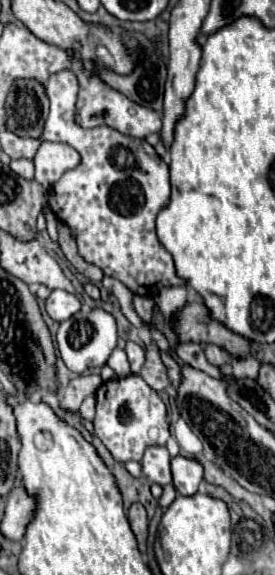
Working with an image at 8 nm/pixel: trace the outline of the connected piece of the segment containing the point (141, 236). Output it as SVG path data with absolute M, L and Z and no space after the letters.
M63 70L49 78L47 86L47 98L49 98L49 118L45 120L41 138L49 142L67 142L81 154L81 164L61 176L51 186L49 192L49 206L55 212L55 216L69 226L73 232L79 254L105 270L109 266L109 274L117 278L123 284L145 284L145 286L185 286L185 280L177 276L171 254L161 246L155 234L155 218L159 210L163 210L169 202L171 188L169 188L169 166L161 160L161 156L153 150L151 144L145 140L139 140L139 146L133 138L119 134L117 130L111 130L107 126L95 128L95 130L83 130L75 122L75 102L77 102L77 78L73 72Z

